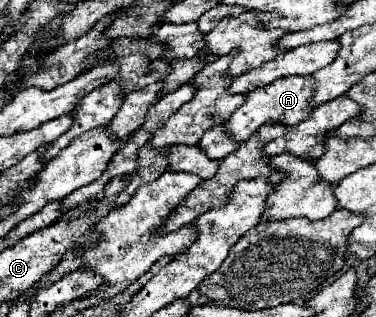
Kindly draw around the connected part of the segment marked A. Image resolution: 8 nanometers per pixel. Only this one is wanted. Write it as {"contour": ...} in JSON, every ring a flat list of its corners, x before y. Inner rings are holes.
{"contour":[[284,77,268,87,260,87,248,93,246,103,232,113,232,117,226,121,226,129,232,131,236,141,246,141,258,127,264,123,280,121,286,127,292,127,296,123,302,123,302,119,308,119,310,111,314,109,310,99,314,97,314,79,312,77]]}

